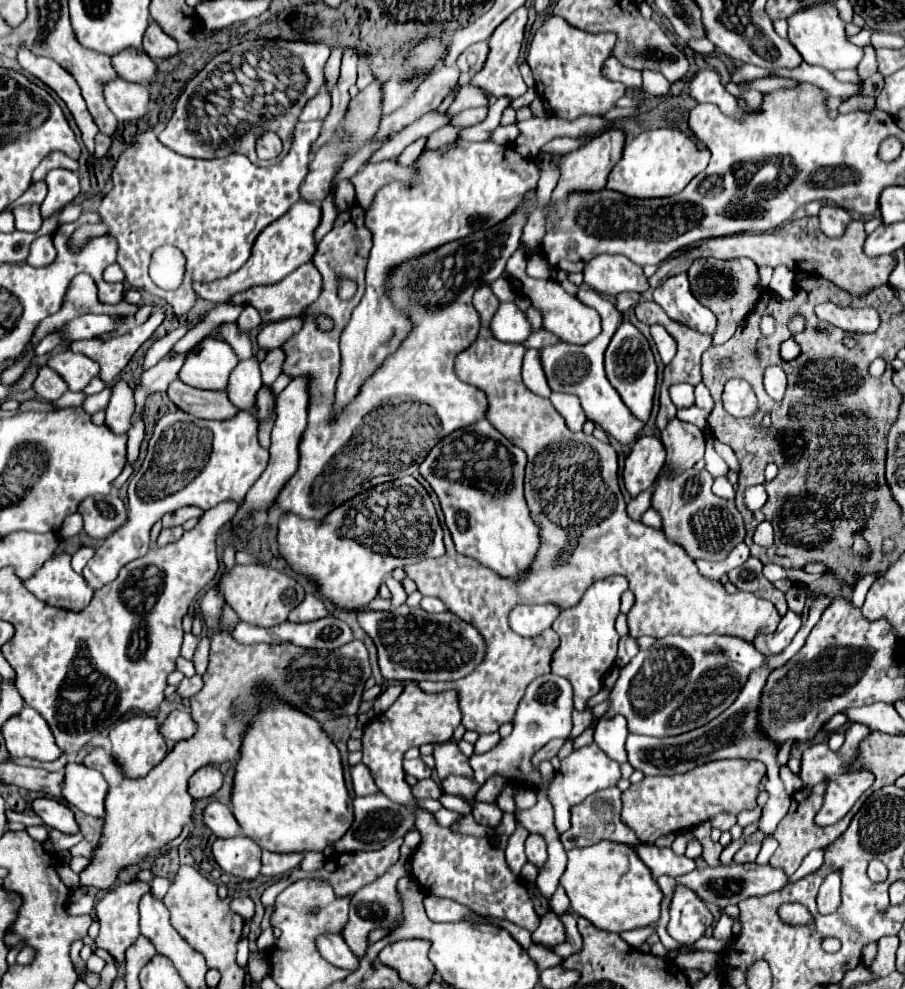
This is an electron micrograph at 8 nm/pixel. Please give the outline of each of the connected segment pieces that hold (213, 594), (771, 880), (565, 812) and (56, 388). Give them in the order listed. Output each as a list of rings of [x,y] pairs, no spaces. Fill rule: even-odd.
[[[212,586],[212,588],[204,594],[202,604],[200,604],[204,622],[206,622],[208,628],[216,628],[216,626],[218,626],[218,614],[220,614],[222,604],[224,604],[224,598],[220,596],[220,588],[218,588],[218,586]]]
[[[730,864],[730,866],[718,866],[718,868],[710,868],[710,866],[704,866],[704,868],[696,868],[694,872],[686,874],[686,876],[678,876],[678,878],[670,878],[670,876],[660,876],[660,880],[656,880],[658,886],[660,886],[660,892],[664,894],[662,898],[662,916],[656,924],[652,924],[656,928],[656,934],[660,936],[660,942],[664,944],[666,950],[676,950],[680,944],[676,944],[668,932],[666,932],[666,924],[668,924],[668,906],[670,906],[670,900],[672,900],[672,892],[674,892],[674,886],[676,884],[684,884],[688,886],[690,890],[694,890],[704,902],[712,904],[712,906],[720,906],[720,908],[726,908],[728,904],[738,904],[740,900],[746,900],[750,896],[764,896],[764,894],[772,894],[772,892],[778,892],[780,888],[784,888],[786,884],[790,884],[790,878],[786,876],[784,870],[780,868],[774,868],[770,864],[766,866],[760,866],[760,864]]]
[[[596,744],[584,746],[578,752],[572,752],[572,756],[564,758],[562,762],[566,762],[566,774],[564,772],[556,772],[554,780],[548,786],[548,798],[554,806],[554,824],[558,832],[566,832],[570,828],[570,808],[574,804],[580,804],[586,796],[594,794],[596,790],[604,790],[610,786],[616,786],[616,782],[620,780],[620,764],[612,758],[606,756],[606,752],[602,752]]]
[[[42,366],[42,368],[40,368],[38,378],[34,380],[32,388],[34,388],[34,392],[36,392],[40,398],[44,398],[44,400],[48,400],[48,402],[58,400],[58,398],[68,390],[66,382],[64,382],[52,368],[48,368],[48,366]]]

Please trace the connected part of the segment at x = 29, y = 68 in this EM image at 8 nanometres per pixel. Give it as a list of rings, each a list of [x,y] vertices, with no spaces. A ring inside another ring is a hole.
[[[26,48],[18,50],[17,60],[28,74],[42,80],[66,102],[70,114],[74,116],[74,120],[82,132],[82,142],[86,144],[88,152],[92,154],[94,152],[94,136],[98,134],[98,126],[94,124],[90,112],[86,110],[86,102],[80,94],[76,80],[68,72],[64,72],[64,68],[60,68],[56,62],[52,62],[50,58],[34,56]]]

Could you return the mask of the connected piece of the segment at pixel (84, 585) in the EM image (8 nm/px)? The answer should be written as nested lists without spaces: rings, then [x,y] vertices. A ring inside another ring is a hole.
[[[56,552],[50,556],[36,576],[22,580],[22,584],[50,606],[66,610],[82,610],[92,600],[92,588],[82,574],[70,568],[70,554]]]

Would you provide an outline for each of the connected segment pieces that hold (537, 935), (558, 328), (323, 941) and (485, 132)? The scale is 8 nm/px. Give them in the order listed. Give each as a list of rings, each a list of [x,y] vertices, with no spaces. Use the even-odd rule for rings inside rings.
[[[552,910],[540,918],[540,926],[532,932],[532,940],[536,944],[550,944],[550,946],[558,946],[562,944],[562,940],[566,940],[564,924],[560,924],[560,918]]]
[[[524,244],[507,261],[506,276],[512,282],[514,290],[520,292],[522,296],[530,298],[532,306],[542,314],[542,320],[544,320],[542,328],[548,330],[548,332],[554,332],[554,336],[560,342],[566,342],[566,344],[584,344],[584,342],[590,342],[592,338],[596,338],[600,334],[600,316],[598,316],[596,310],[592,310],[590,306],[582,304],[576,296],[568,294],[554,280],[534,280],[534,278],[528,278],[528,274],[526,274]]]
[[[322,934],[320,940],[316,940],[316,948],[320,956],[324,956],[324,960],[328,960],[334,966],[348,968],[350,972],[358,968],[358,958],[350,952],[340,934]]]
[[[498,98],[490,108],[488,108],[488,116],[484,122],[480,124],[474,124],[470,128],[464,128],[460,132],[460,138],[468,140],[468,142],[482,142],[482,140],[490,140],[492,132],[496,130],[496,126],[500,124],[500,116],[502,116],[502,110],[510,104],[508,98]]]

